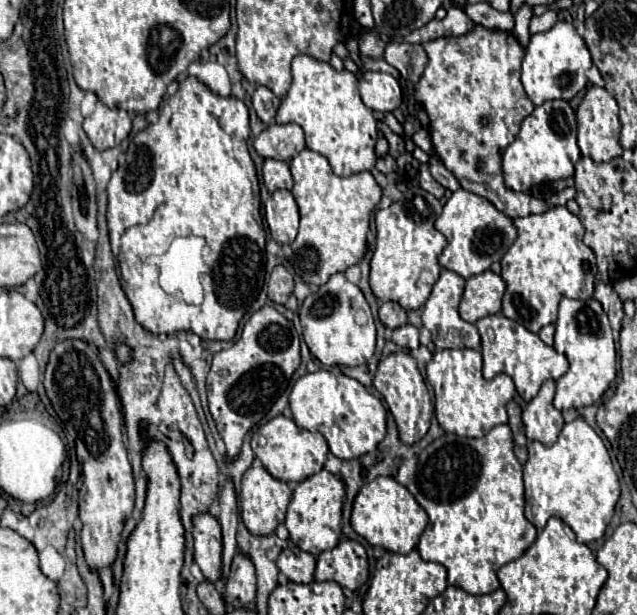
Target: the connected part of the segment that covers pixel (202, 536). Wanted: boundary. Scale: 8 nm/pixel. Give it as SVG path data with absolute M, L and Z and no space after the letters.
M211 513L191 517L195 539L195 561L207 581L221 577L221 525Z

